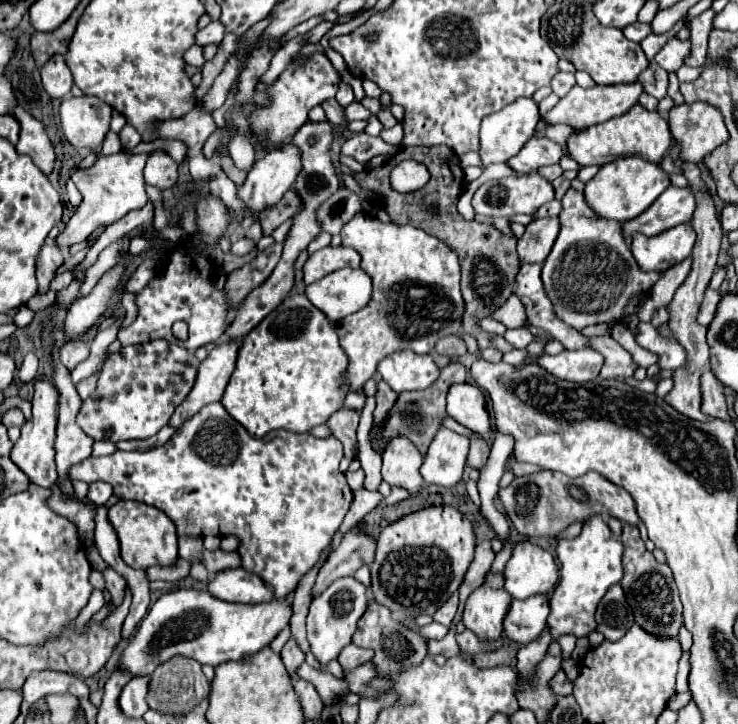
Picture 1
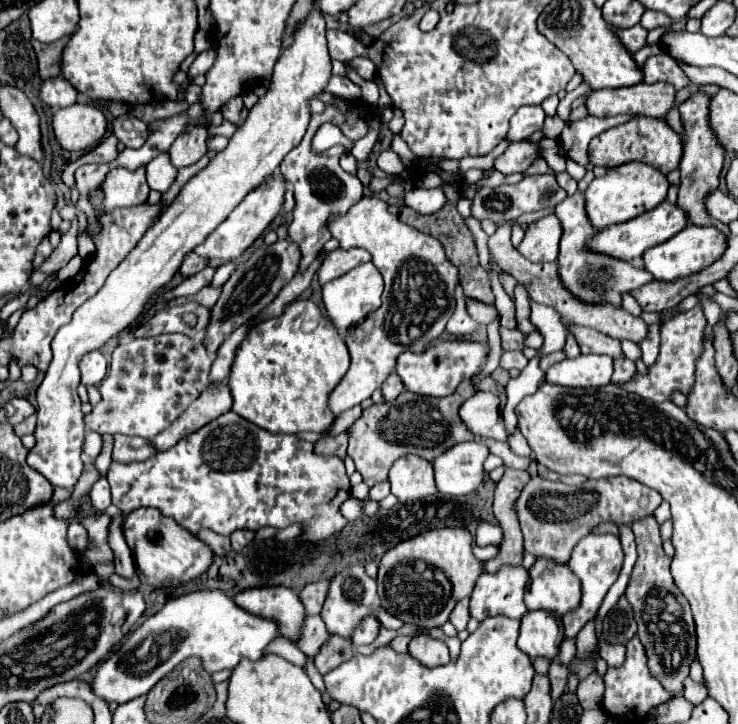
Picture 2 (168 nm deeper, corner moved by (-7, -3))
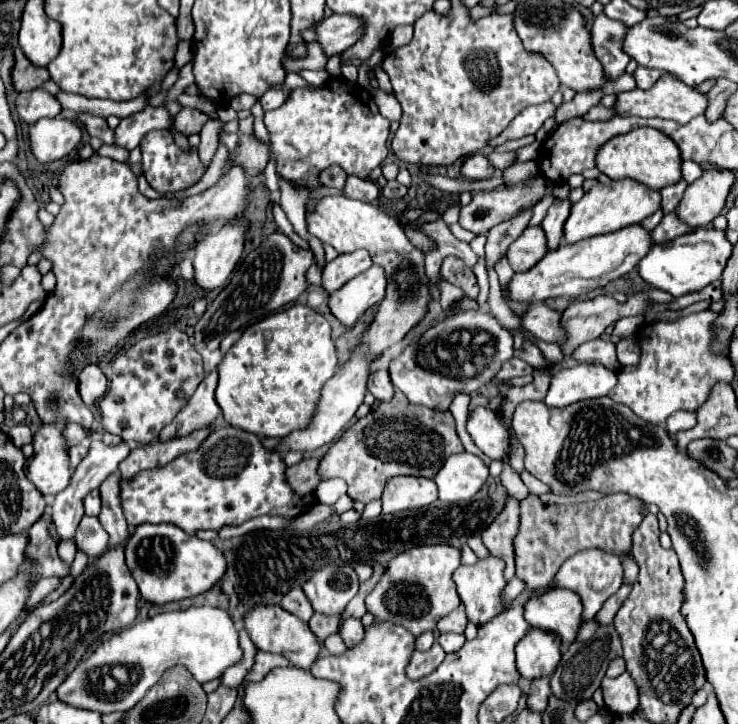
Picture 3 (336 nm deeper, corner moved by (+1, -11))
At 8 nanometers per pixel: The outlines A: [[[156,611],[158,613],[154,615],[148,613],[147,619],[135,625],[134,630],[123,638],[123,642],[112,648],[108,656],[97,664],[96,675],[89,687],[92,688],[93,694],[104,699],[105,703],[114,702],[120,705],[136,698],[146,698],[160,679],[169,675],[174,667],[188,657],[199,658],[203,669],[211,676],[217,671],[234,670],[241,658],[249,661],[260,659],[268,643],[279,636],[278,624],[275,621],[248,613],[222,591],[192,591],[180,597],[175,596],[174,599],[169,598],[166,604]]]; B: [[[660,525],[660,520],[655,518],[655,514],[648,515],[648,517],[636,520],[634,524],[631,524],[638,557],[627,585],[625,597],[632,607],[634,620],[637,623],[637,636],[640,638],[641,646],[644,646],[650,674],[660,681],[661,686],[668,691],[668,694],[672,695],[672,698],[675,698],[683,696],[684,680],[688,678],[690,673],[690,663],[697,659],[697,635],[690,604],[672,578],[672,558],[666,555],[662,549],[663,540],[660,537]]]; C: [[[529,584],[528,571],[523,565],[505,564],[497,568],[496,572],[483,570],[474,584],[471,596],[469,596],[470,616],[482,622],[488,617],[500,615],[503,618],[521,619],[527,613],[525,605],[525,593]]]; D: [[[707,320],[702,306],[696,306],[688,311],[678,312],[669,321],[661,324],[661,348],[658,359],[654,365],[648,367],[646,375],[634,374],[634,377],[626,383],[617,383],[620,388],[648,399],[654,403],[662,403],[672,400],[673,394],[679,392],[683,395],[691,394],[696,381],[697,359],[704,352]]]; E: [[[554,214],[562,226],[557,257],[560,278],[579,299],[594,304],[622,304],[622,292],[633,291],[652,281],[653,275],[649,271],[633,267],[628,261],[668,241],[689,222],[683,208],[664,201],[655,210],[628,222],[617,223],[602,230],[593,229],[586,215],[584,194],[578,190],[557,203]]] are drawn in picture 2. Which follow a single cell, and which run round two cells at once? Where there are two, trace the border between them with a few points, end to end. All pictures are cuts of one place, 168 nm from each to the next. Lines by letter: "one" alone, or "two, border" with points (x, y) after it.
A: one
B: one
C: one
D: one
E: two, border (597, 232), (584, 242), (584, 247), (590, 253), (599, 253), (627, 262)

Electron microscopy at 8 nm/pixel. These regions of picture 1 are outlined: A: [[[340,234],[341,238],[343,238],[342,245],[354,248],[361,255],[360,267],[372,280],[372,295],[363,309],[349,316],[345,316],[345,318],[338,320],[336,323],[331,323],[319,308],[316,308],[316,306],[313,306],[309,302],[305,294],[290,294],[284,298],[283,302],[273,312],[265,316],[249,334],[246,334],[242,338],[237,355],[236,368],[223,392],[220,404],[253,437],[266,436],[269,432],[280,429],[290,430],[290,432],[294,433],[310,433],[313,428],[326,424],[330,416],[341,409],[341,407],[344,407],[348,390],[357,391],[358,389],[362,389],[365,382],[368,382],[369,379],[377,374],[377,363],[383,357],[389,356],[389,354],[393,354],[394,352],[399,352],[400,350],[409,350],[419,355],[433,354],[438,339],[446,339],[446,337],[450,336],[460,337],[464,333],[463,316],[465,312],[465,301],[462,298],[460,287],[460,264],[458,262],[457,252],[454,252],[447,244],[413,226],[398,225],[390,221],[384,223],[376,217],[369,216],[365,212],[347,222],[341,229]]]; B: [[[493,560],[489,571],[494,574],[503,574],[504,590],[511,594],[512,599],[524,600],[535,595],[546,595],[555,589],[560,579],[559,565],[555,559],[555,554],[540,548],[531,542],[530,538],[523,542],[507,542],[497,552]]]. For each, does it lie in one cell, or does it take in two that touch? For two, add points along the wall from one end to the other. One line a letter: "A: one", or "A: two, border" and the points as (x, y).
A: two, border (334, 323), (340, 347), (348, 358), (344, 378), (349, 389)
B: two, border (514, 543), (508, 558), (502, 572)

